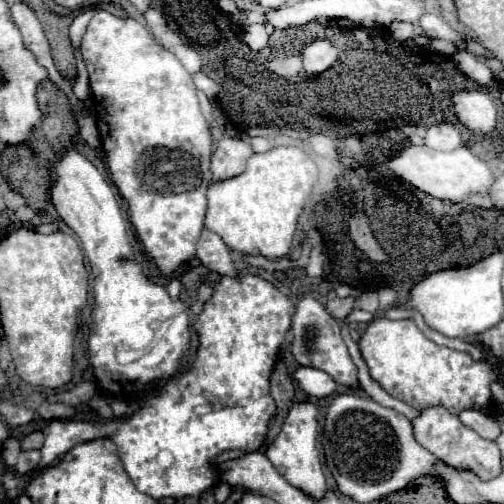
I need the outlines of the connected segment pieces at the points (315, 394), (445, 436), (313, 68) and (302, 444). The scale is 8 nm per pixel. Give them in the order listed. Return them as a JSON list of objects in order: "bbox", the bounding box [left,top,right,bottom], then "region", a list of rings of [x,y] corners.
[{"bbox":[293,367,337,399],"region":[[[299,367],[293,373],[293,379],[297,381],[299,389],[309,397],[309,399],[323,399],[329,397],[335,389],[337,383],[319,369],[311,369],[311,367]]]},{"bbox":[413,407,501,479],"region":[[[443,407],[421,409],[419,415],[413,419],[413,433],[419,445],[423,445],[427,451],[431,451],[447,465],[453,465],[457,469],[471,469],[481,479],[491,479],[501,473],[501,451],[497,443],[491,439],[483,439],[479,433],[463,425],[457,415],[449,413]]]},{"bbox":[303,39,337,75],"region":[[[325,39],[313,41],[303,49],[303,67],[311,75],[327,71],[335,63],[335,59],[337,59],[337,49]]]},{"bbox":[265,403,327,501],"region":[[[295,403],[289,409],[289,415],[285,419],[285,425],[283,425],[279,437],[271,445],[267,445],[265,455],[273,463],[277,473],[281,477],[285,477],[295,489],[299,489],[305,495],[309,495],[311,499],[319,501],[327,493],[327,481],[321,471],[315,439],[317,439],[317,407],[315,407],[315,403]]]}]

